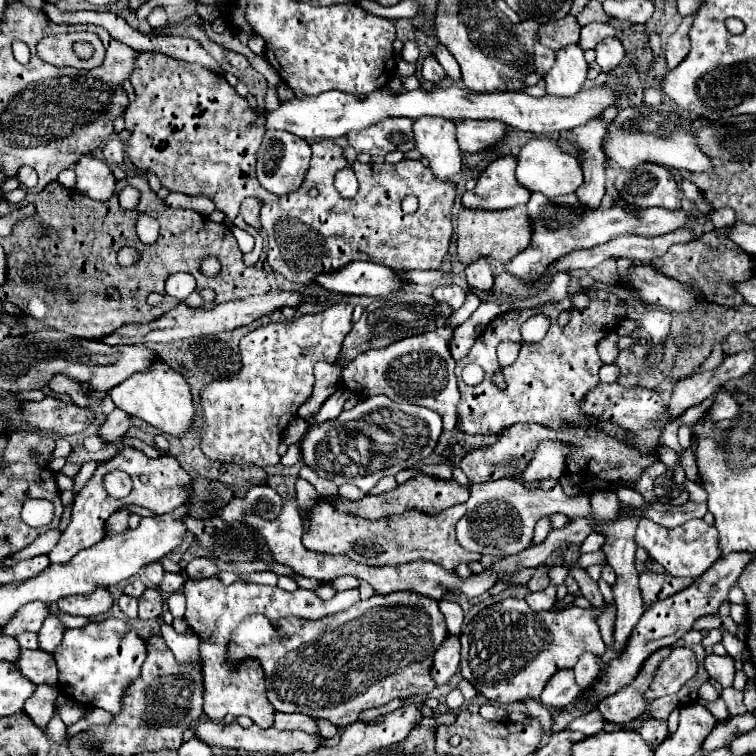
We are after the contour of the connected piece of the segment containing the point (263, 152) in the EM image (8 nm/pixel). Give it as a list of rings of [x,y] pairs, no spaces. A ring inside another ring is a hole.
[[[268,130],[264,134],[262,146],[258,150],[258,178],[260,184],[272,188],[274,194],[286,196],[300,190],[308,172],[308,164],[310,164],[310,144],[304,138],[292,136],[284,130]]]

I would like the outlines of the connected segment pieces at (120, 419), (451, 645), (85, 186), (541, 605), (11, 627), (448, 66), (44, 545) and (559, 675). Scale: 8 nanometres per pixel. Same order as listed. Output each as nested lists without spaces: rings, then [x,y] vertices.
[[[114,408],[106,420],[106,424],[98,430],[98,436],[114,444],[118,438],[122,438],[130,428],[130,416],[122,412],[120,408]]]
[[[448,636],[444,644],[434,654],[432,676],[438,684],[444,684],[442,678],[452,678],[460,666],[460,640],[456,636]]]
[[[80,156],[74,166],[76,190],[92,200],[108,200],[114,194],[116,178],[106,162],[94,156]]]
[[[550,584],[550,586],[548,586],[546,590],[542,590],[542,592],[532,592],[532,594],[528,594],[528,596],[526,596],[526,602],[528,602],[528,606],[530,606],[532,610],[536,610],[536,612],[550,610],[550,608],[554,606],[554,602],[556,602],[556,586]]]
[[[28,602],[24,608],[20,608],[20,612],[16,612],[16,616],[12,616],[12,620],[8,620],[8,626],[4,626],[4,630],[8,630],[8,636],[26,632],[26,630],[38,632],[48,614],[50,612],[48,612],[46,604]]]
[[[440,44],[438,48],[436,48],[436,60],[438,60],[438,64],[446,70],[446,74],[454,80],[454,82],[458,82],[460,80],[460,66],[458,66],[458,62],[454,60],[454,56]]]
[[[58,529],[47,530],[36,538],[28,548],[20,550],[18,554],[14,554],[12,558],[16,560],[26,560],[26,558],[34,558],[38,554],[48,554],[58,543],[61,537],[61,532]]]
[[[572,670],[556,672],[556,676],[552,676],[552,680],[548,680],[540,700],[546,706],[554,706],[554,708],[566,707],[578,696],[578,686],[574,682],[576,680],[572,676]]]

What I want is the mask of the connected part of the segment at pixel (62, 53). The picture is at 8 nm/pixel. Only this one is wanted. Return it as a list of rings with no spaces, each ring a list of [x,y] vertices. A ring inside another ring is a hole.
[[[92,32],[46,36],[36,46],[36,52],[48,64],[54,64],[54,66],[72,66],[72,68],[80,68],[80,70],[92,70],[92,68],[98,68],[100,62],[104,62],[104,46],[102,46],[102,40],[96,34],[92,34]],[[78,40],[90,42],[94,46],[94,56],[90,60],[76,58],[76,54],[72,50],[72,44],[78,42]]]

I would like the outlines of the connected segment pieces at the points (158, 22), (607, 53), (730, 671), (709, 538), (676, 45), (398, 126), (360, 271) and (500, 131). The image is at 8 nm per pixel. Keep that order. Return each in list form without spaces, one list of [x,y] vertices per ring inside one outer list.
[[[154,8],[154,10],[152,10],[152,14],[148,16],[148,24],[150,24],[154,30],[156,30],[156,28],[166,26],[166,22],[168,22],[168,18],[166,18],[164,8]]]
[[[610,36],[608,40],[602,40],[596,46],[596,62],[604,72],[616,68],[622,58],[624,58],[624,46],[616,36]]]
[[[710,654],[704,660],[706,672],[710,674],[710,678],[714,678],[722,688],[732,688],[734,682],[734,658],[732,656],[716,656]]]
[[[640,520],[634,536],[636,544],[646,548],[650,558],[660,562],[672,576],[690,576],[698,578],[706,572],[720,556],[718,552],[718,532],[714,526],[708,526],[704,520],[688,520],[686,524],[666,530],[652,520]]]
[[[686,16],[682,20],[682,24],[678,26],[678,30],[668,38],[666,46],[664,46],[664,58],[668,60],[668,68],[676,68],[690,52],[690,38],[688,38],[688,30],[694,22],[694,16]]]
[[[410,118],[380,120],[380,124],[372,124],[372,128],[364,128],[364,132],[352,131],[346,137],[348,144],[354,147],[358,154],[386,156],[392,150],[406,152],[414,148],[412,122],[414,120]]]
[[[352,262],[336,272],[322,272],[316,276],[316,284],[330,292],[366,296],[388,294],[400,286],[392,268],[374,262]]]
[[[460,120],[456,122],[456,138],[462,152],[482,152],[496,140],[504,138],[510,132],[506,124],[496,120]]]

